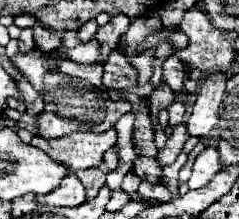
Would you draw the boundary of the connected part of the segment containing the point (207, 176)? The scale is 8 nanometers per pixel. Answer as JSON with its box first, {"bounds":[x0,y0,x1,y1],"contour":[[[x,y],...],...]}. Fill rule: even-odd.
{"bounds":[189,145,221,189],"contour":[[[209,145],[203,153],[197,155],[193,165],[193,175],[189,179],[189,189],[205,187],[215,173],[221,171],[221,157],[215,145]]]}

